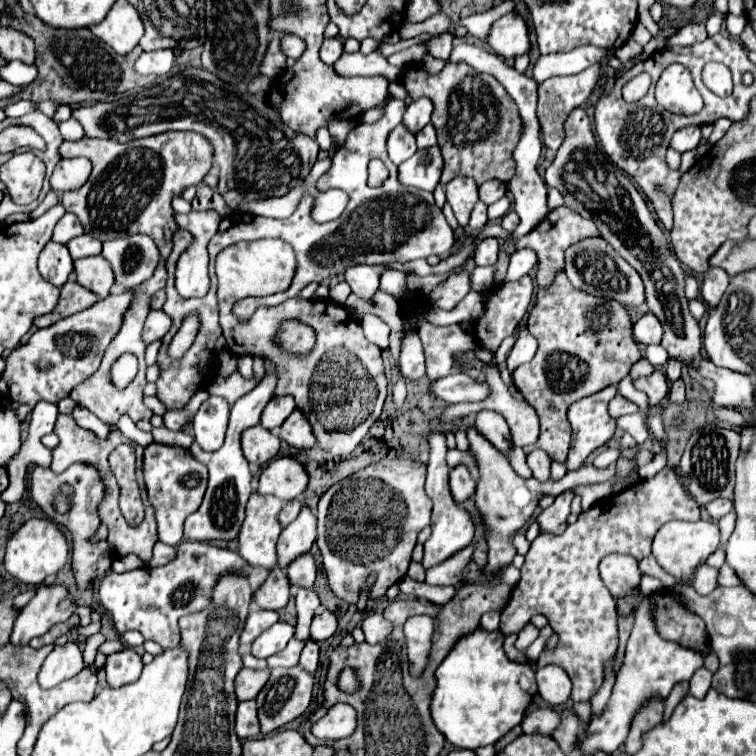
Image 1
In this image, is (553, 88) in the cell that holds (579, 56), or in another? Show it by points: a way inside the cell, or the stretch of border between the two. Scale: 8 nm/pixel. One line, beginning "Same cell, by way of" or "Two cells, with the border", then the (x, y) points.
Two cells, with the border (539, 84), (547, 81), (550, 77), (577, 75), (588, 69), (589, 66), (600, 62)

